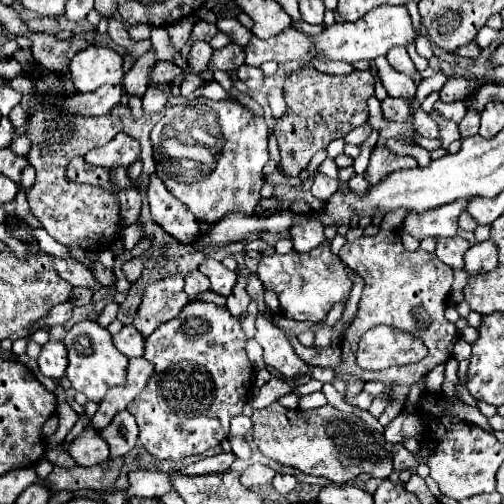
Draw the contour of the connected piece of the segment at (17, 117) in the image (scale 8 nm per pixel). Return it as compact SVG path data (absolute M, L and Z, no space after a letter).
M18 104L11 110L11 112L8 115L8 118L11 121L14 129L17 130L25 123L27 119L27 114Z

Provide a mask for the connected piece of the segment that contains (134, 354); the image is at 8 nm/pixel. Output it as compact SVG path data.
M124 326L118 334L112 336L114 338L114 344L116 348L128 356L128 358L138 358L138 356L144 356L144 338L142 334L132 326Z

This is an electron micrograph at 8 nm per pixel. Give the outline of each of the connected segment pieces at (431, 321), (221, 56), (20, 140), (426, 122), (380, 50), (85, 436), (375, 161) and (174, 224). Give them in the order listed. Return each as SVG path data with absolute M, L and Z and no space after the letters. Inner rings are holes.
M380 230L376 236L360 236L354 242L346 242L338 256L348 268L364 278L366 286L358 302L356 318L338 342L342 350L342 364L336 368L336 376L342 378L350 374L360 380L370 376L356 366L356 346L360 336L378 324L386 324L420 338L430 352L430 368L450 358L454 342L458 340L456 326L444 318L444 308L452 286L452 268L444 266L444 262L440 262L432 252L408 252L402 246L396 230Z
M228 44L220 50L214 50L214 56L210 60L210 70L236 70L244 64L244 48L238 44Z
M16 136L14 140L12 140L12 152L14 154L20 154L20 156L26 156L28 154L28 150L30 150L30 142L28 142L28 138L26 136Z
M416 106L412 116L414 116L414 128L416 128L416 132L420 136L424 136L424 138L438 138L438 124L434 122L434 118L424 108Z
M380 6L370 10L366 16L362 16L358 22L336 22L330 28L324 28L318 36L306 36L294 28L288 28L268 40L262 40L258 36L252 36L250 44L246 46L246 62L248 66L260 66L262 62L274 60L276 64L284 64L290 60L302 60L304 64L310 64L314 58L326 58L326 60L344 60L344 62L356 62L356 60L374 60L378 56L386 56L390 48L394 46L408 46L416 38L416 30L412 26L412 18L406 10L406 6Z
M88 424L86 430L70 444L70 456L78 466L94 466L106 462L110 458L110 450L108 444Z
M376 146L372 150L370 156L370 164L364 172L364 178L370 184L380 182L380 178L384 178L384 174L390 174L392 170L400 170L400 168L416 168L418 162L410 155L398 156L384 148L384 146Z
M156 174L150 176L146 196L150 202L152 220L160 224L164 232L180 242L192 242L192 238L200 236L200 224L196 222L196 218L192 218L192 212L168 192L164 182Z

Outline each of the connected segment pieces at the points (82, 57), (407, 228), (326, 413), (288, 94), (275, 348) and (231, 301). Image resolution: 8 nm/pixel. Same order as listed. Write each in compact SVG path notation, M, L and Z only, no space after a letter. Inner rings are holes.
M88 46L70 62L70 74L78 92L92 92L106 82L122 82L124 58L108 46Z
M452 202L448 206L440 206L440 210L428 210L428 214L408 214L402 222L402 230L416 240L424 240L428 236L454 236L458 230L458 216L466 204L468 202Z
M274 402L262 410L254 410L252 424L252 438L264 456L304 474L322 476L336 484L354 480L360 474L374 478L388 478L392 474L392 454L388 454L392 444L358 416L344 414L330 404L308 410L304 418L300 418L294 410Z
M302 66L300 70L294 70L286 82L284 82L284 100L286 100L286 112L284 116L274 120L274 136L280 146L282 154L282 168L288 176L298 176L308 162L312 160L314 152L326 150L328 144L336 138L344 138L350 130L356 126L362 126L368 122L368 98L374 96L374 84L376 78L370 70L354 70L346 76L332 76L332 74L322 74L314 66Z
M258 316L256 322L256 342L264 348L264 362L276 368L284 378L296 378L308 372L308 364L302 362L292 350L284 330L270 324L264 316Z
M238 270L236 286L234 286L232 294L226 298L226 308L228 308L236 318L240 318L240 316L246 312L248 304L250 304L250 296L248 296L248 292L246 292L248 278L250 278L250 274L246 274L246 272L240 272L240 270Z

